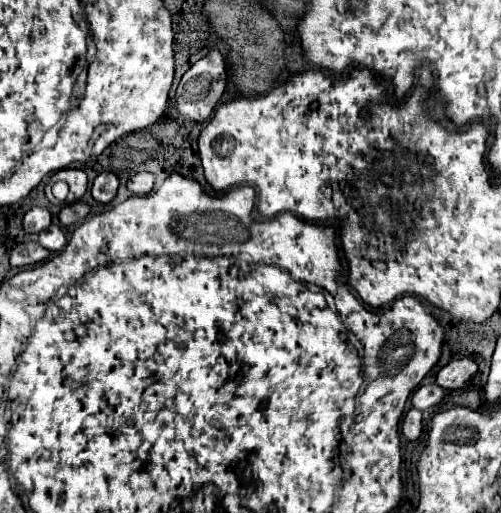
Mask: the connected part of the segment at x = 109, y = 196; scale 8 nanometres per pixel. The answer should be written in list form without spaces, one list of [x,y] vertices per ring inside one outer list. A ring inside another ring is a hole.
[[[103,172],[99,174],[95,180],[93,180],[93,186],[91,186],[91,194],[97,202],[111,202],[117,194],[117,188],[119,188],[119,178],[117,174],[113,172]]]

